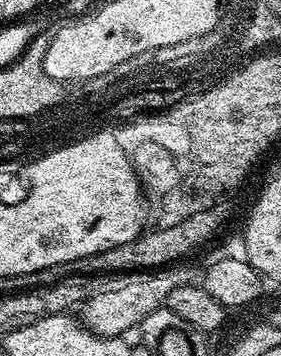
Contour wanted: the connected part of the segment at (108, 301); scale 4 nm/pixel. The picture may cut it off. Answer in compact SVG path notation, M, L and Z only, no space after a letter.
M166 266L160 270L131 272L124 278L117 278L112 282L106 283L105 287L98 288L95 294L91 294L89 300L80 305L79 320L81 324L83 324L88 331L94 332L96 336L124 337L126 334L129 334L125 332L131 331L132 328L134 331L134 329L140 326L147 318L147 314L159 310L164 305L167 294L171 294L171 290L175 290L175 286L183 286L194 279L191 269L181 267L185 266Z

